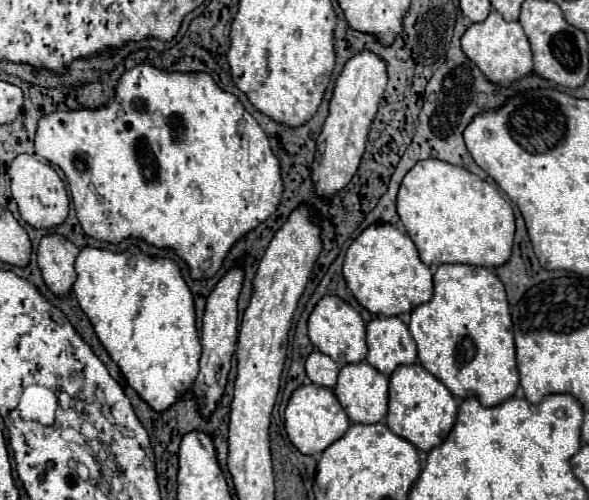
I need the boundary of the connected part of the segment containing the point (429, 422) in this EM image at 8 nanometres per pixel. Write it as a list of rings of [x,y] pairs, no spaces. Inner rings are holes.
[[[420,364],[398,366],[392,372],[386,426],[400,438],[412,442],[418,450],[430,452],[432,448],[440,446],[456,422],[456,412],[458,404],[450,394],[450,390]]]

